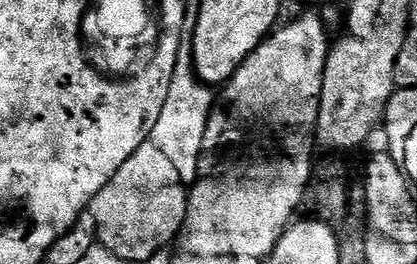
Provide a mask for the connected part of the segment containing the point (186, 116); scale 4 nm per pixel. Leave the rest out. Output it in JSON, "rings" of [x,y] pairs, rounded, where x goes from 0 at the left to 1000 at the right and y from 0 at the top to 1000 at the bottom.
{"rings":[[[441,148],[432,163],[422,269],[412,269],[412,318],[403,326],[403,375],[393,375],[393,420],[384,420],[384,451],[360,508],[360,542],[381,561],[420,621],[434,686],[448,701],[465,697],[477,674],[489,496],[496,492],[504,424],[513,417],[518,394],[516,341],[492,322],[465,261],[463,174],[465,159],[456,148]]]}

